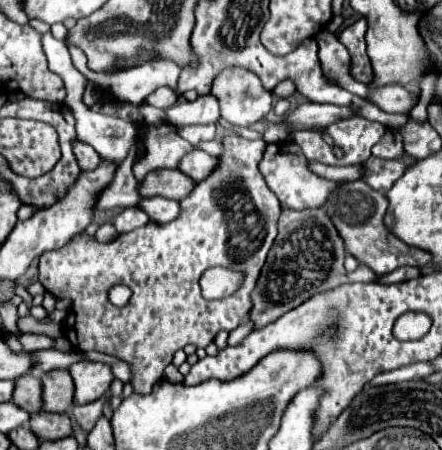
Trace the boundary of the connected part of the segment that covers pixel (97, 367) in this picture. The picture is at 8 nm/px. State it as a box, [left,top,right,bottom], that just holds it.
[68,361,114,405]

